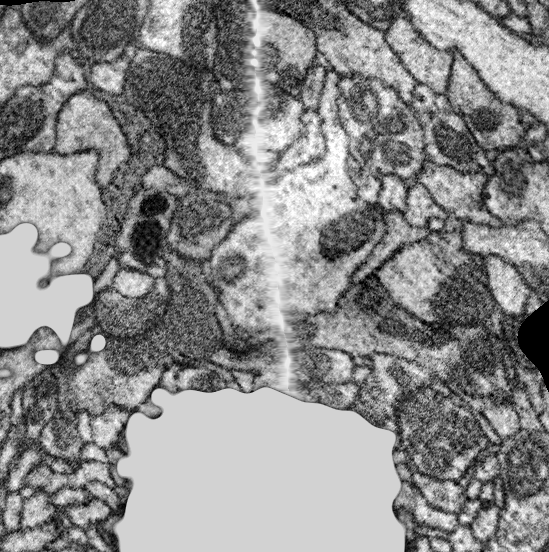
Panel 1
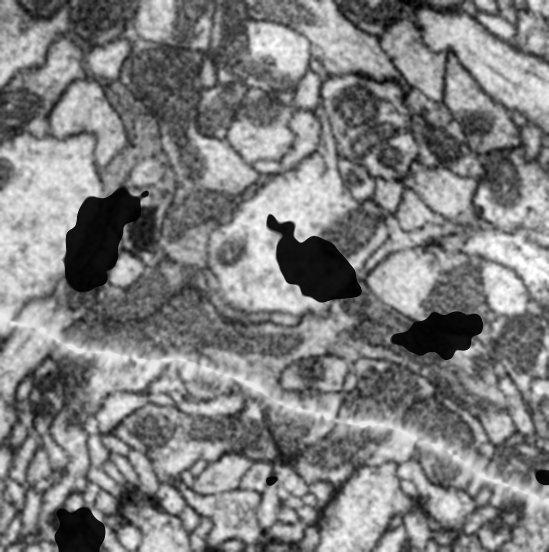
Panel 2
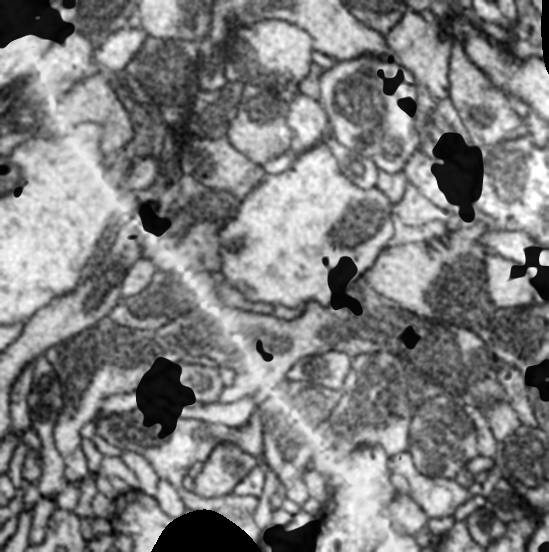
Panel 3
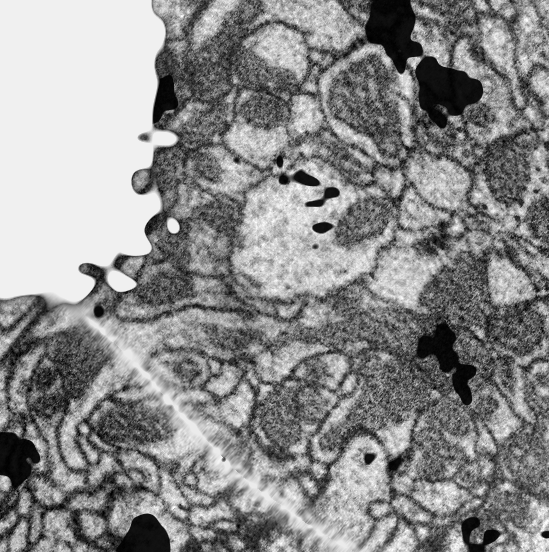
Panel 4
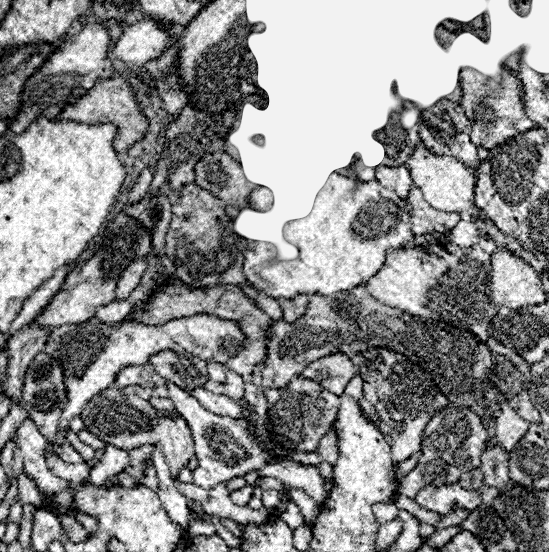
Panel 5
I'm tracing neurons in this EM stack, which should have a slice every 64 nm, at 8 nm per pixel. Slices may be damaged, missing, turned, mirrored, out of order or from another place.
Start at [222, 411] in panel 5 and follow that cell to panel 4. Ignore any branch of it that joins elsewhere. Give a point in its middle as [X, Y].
[198, 396]

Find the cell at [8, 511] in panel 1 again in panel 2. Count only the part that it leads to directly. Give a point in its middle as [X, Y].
[17, 491]

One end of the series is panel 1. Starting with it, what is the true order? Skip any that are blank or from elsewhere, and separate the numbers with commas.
1, 2, 3, 4, 5

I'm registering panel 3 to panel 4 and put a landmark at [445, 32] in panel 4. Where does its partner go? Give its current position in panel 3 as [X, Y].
[446, 30]

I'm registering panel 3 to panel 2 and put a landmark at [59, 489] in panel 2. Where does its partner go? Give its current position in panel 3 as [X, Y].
[56, 493]

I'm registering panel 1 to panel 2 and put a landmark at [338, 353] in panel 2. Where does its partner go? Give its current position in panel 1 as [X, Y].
[345, 346]

